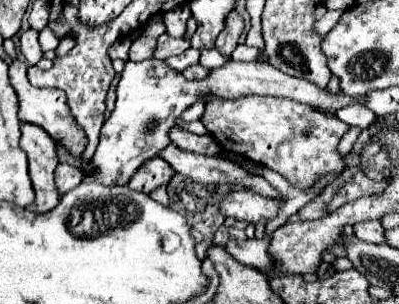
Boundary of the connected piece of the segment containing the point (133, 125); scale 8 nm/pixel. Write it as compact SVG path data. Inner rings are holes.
M143 60L143 62L127 62L125 70L121 74L119 86L117 86L117 102L115 110L109 116L109 120L101 128L101 140L93 154L93 164L97 170L87 176L87 180L99 180L101 184L127 184L135 170L147 162L149 158L159 156L159 150L167 146L169 130L175 126L175 120L191 108L197 100L209 102L211 98L223 98L223 100L235 100L241 96L283 96L297 100L301 104L309 106L321 106L329 110L339 110L341 106L355 104L347 94L331 96L329 90L317 90L317 86L311 86L311 82L303 82L303 78L291 78L271 66L269 62L227 62L221 68L215 68L209 72L203 80L187 80L181 72L175 72L167 66L167 62L161 60Z

